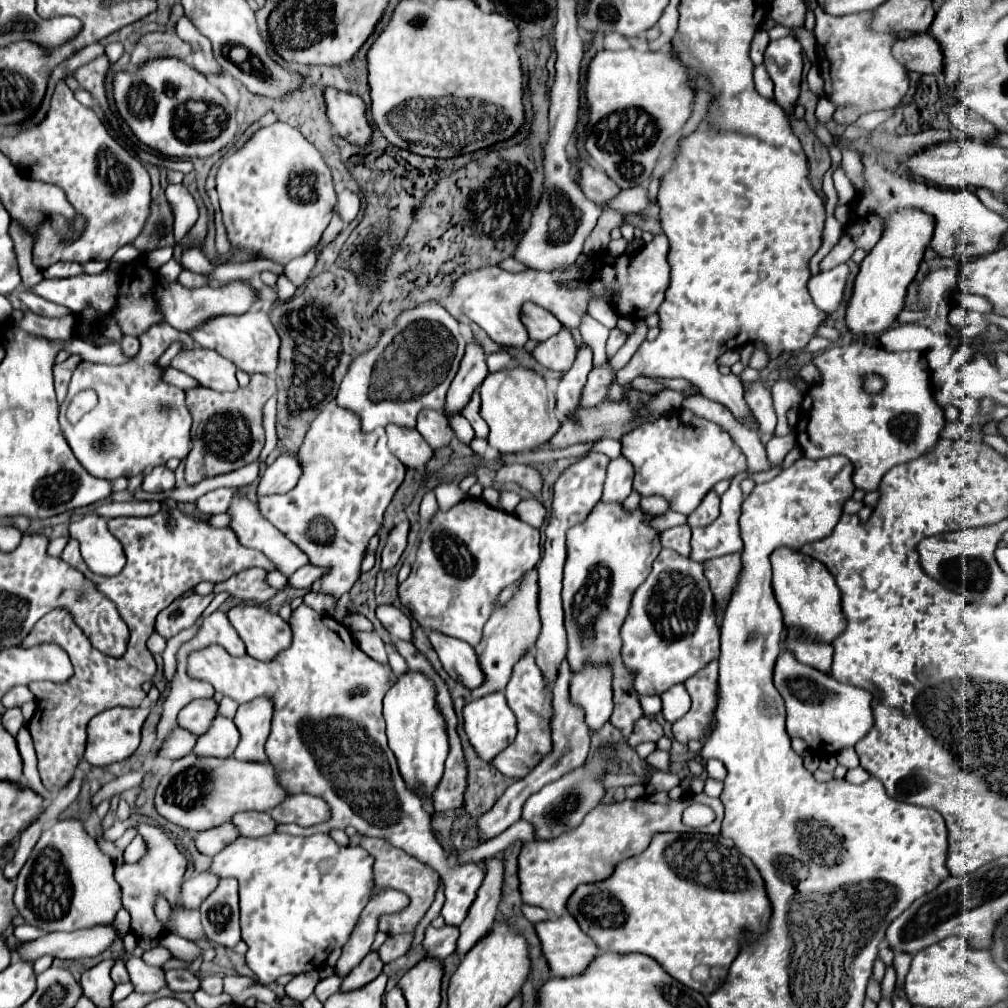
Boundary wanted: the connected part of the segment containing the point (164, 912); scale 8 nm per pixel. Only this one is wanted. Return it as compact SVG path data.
M159 895L159 897L157 897L157 901L155 901L155 915L157 915L157 917L161 917L161 921L163 921L163 923L169 919L169 909L171 909L169 901L167 901L163 895Z

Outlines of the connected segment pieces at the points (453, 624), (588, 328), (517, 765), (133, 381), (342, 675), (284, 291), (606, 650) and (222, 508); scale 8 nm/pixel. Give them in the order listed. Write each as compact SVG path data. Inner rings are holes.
M465 499L449 511L439 511L427 527L417 549L417 559L411 567L411 575L399 585L399 599L425 631L451 635L475 647L483 637L483 627L493 613L499 593L507 585L513 585L521 573L533 569L539 563L539 557L541 551L537 529L519 521L511 513L489 507L481 499Z
M585 317L583 319L583 325L579 327L581 331L581 337L585 343L591 345L593 353L595 353L595 359L593 359L593 367L603 367L607 365L607 355L605 355L605 343L607 343L607 337L609 337L609 327L601 325L599 321L595 321L593 317Z
M527 653L513 669L513 675L505 687L505 699L511 711L517 717L517 737L515 741L499 753L491 765L511 779L523 779L543 757L547 757L553 751L553 739L551 739L551 721L553 721L553 705L551 705L551 691L547 685L547 679L543 677L543 671L537 667L535 657Z
M159 323L139 335L141 349L131 361L123 365L81 361L73 371L67 399L59 409L59 423L75 457L91 475L103 479L133 477L157 465L165 465L171 457L187 457L191 449L191 415L185 407L185 391L169 385L163 379L165 367L157 363L169 347L171 339L183 341L185 347L195 347L187 333L181 333L167 323ZM83 389L97 391L99 405L83 415L77 425L71 425L65 419L65 411L71 399Z
M305 603L293 611L289 625L293 629L293 643L275 661L263 663L249 655L231 657L221 645L209 645L205 649L199 649L187 659L189 677L211 683L215 691L231 697L237 703L249 703L249 695L265 695L273 701L273 725L267 739L267 757L275 769L279 785L283 785L287 793L309 793L327 801L331 811L331 817L327 821L313 827L279 825L275 833L305 837L319 831L327 833L331 829L345 829L347 825L353 825L361 835L391 841L395 847L403 849L409 855L415 855L421 863L431 865L439 873L445 885L445 905L441 909L441 917L447 925L459 927L477 897L477 891L483 883L483 871L473 863L459 865L449 861L449 851L437 839L431 827L431 817L423 813L419 797L407 793L407 787L399 777L395 755L387 747L385 721L381 715L381 701L385 693L393 687L397 677L393 675L389 665L383 665L363 653L355 643L351 631L343 623L313 611Z
M279 275L279 281L277 281L277 287L275 287L275 291L277 291L277 301L281 303L281 301L289 301L297 291L295 291L295 285L285 277L285 275Z
M599 501L587 515L587 521L567 531L567 561L563 573L563 609L569 639L567 661L575 673L583 667L585 659L593 663L609 661L613 665L615 711L611 723L621 729L623 737L631 735L633 723L643 717L643 711L637 693L631 691L631 675L627 675L619 657L619 629L627 617L633 591L651 573L651 565L661 551L661 533L651 525L655 517L657 515L649 515L641 507L627 511L621 503Z
M221 487L221 489L213 489L209 493L205 493L203 497L197 499L197 507L199 511L207 513L207 515L215 515L215 513L225 513L235 497L237 489L235 487Z

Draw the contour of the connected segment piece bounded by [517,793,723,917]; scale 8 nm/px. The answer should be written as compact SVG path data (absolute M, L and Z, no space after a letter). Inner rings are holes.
M651 793L639 797L635 801L625 799L621 803L611 805L597 805L591 813L585 815L583 823L575 829L567 829L563 835L553 837L549 841L523 841L517 865L519 865L519 891L521 899L527 905L543 907L553 915L565 913L567 897L575 891L577 885L587 881L601 881L609 877L615 865L627 857L639 855L647 849L651 837L661 831L675 831L675 833L719 833L723 821L723 805L721 799L711 799L705 793L699 795L685 795L677 801L671 801L667 793ZM691 803L709 805L715 811L715 821L711 825L691 829L683 825L681 815Z

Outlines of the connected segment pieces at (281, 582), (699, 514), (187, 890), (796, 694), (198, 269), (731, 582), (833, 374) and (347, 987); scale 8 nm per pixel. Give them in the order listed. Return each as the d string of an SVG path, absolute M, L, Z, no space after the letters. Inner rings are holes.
M271 571L271 573L267 573L267 583L269 583L273 589L281 591L281 589L287 585L287 577L285 577L281 571Z
M711 489L703 501L699 503L699 507L689 515L689 525L691 527L699 527L699 525L709 525L719 517L719 495Z
M207 871L187 879L181 887L181 903L185 905L185 909L199 909L205 897L209 897L209 893L215 889L217 883L219 879Z
M783 649L773 667L773 685L781 693L787 707L787 731L791 737L801 737L819 757L837 755L847 747L855 747L871 729L871 693L853 685L843 685L831 675L819 673L795 659Z
M199 247L183 251L183 265L195 273L201 273L201 275L211 275L215 269L215 265L201 253Z
M739 553L723 555L701 563L705 569L705 577L711 583L711 591L715 593L715 601L729 595L729 589L735 587L739 577Z
M843 345L843 347L831 347L817 355L813 363L821 369L821 383L813 385L801 401L799 407L799 421L797 421L797 443L803 449L805 455L811 459L829 457L829 455L843 455L851 459L855 473L853 483L857 489L869 493L877 491L881 477L895 465L915 461L929 453L945 427L945 415L943 409L935 403L933 391L931 391L931 375L929 365L923 353L919 351L903 351L903 353L891 353L883 347L871 347L871 345ZM867 375L879 375L885 381L885 387L879 393L869 393L863 387L863 379Z
M369 953L341 983L339 991L349 993L349 991L357 991L361 987L365 987L367 983L371 983L371 979L375 979L383 969L383 963L379 961L377 953Z

